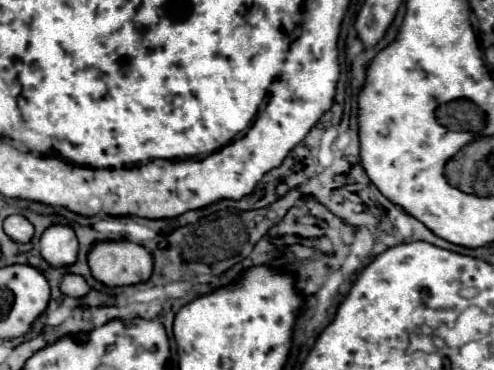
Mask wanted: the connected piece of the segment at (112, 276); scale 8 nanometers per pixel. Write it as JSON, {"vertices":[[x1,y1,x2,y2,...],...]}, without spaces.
{"vertices":[[128,239,96,243,88,253,88,265,94,279,106,287,138,285,152,275,152,255]]}

